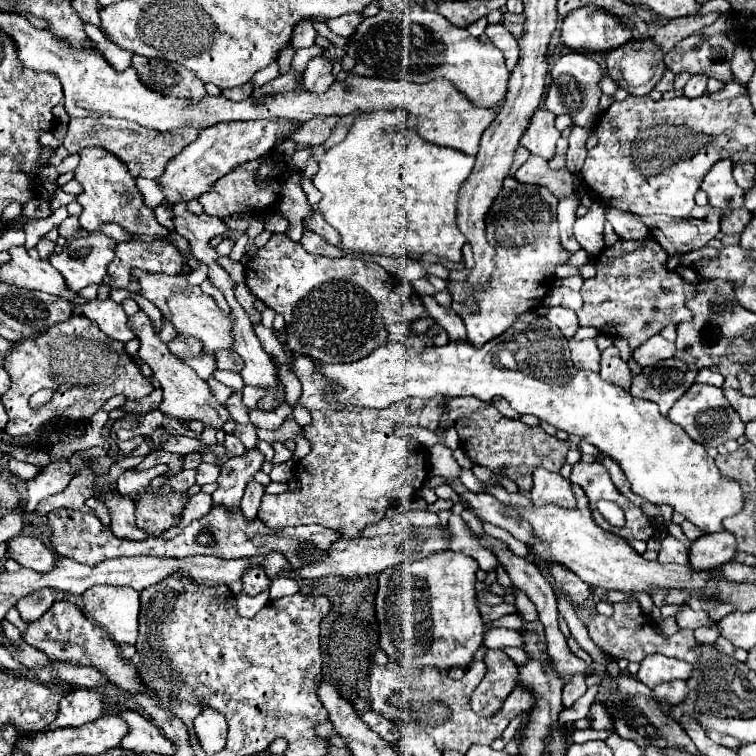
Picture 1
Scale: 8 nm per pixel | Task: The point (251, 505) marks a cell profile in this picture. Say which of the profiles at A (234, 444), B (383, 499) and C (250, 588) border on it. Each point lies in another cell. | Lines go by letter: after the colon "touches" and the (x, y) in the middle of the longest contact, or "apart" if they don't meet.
A: apart
B: touches (259, 505)
C: apart

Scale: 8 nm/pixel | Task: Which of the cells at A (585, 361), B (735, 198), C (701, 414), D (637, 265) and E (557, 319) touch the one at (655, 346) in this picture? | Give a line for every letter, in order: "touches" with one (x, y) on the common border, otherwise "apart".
A: apart
B: apart
C: apart
D: touches (645, 342)
E: apart

